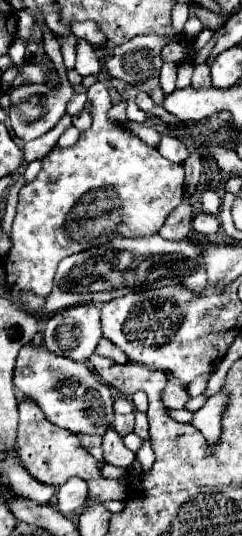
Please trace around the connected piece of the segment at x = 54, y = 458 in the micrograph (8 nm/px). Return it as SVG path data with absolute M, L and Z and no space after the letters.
M21 401L19 403L19 433L17 433L17 453L19 459L23 461L25 467L29 467L29 473L49 485L63 485L71 477L81 477L85 481L91 479L91 489L89 497L99 497L99 499L125 499L127 497L127 483L125 481L107 481L101 477L101 471L97 469L95 457L91 457L87 451L81 449L79 439L67 431L61 429L45 419L41 409L31 401Z

